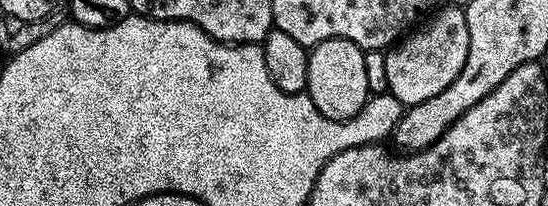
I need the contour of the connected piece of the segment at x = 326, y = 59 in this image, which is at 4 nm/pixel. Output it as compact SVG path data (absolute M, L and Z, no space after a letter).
M327 39L312 46L307 63L306 90L313 107L332 121L346 121L359 113L371 94L367 87L365 53L347 39Z

